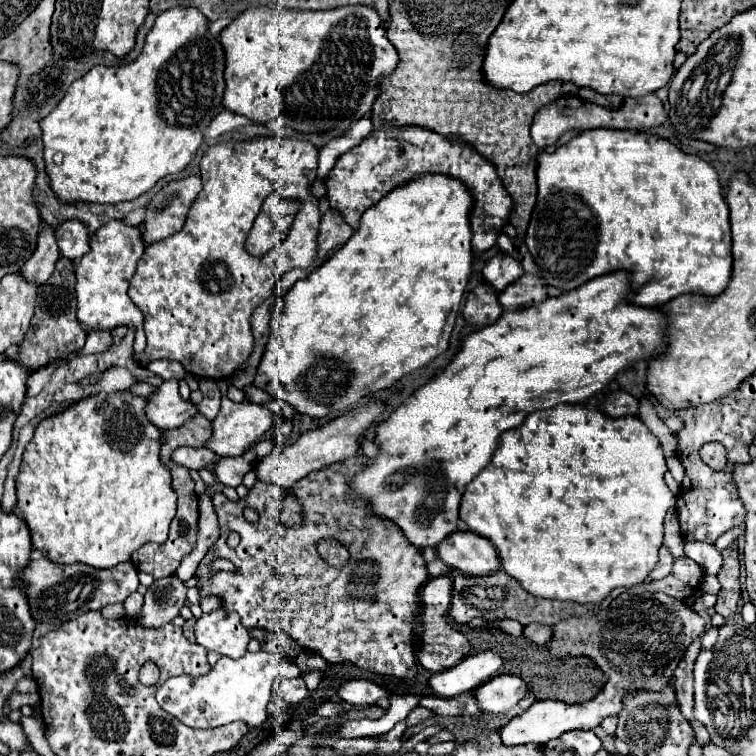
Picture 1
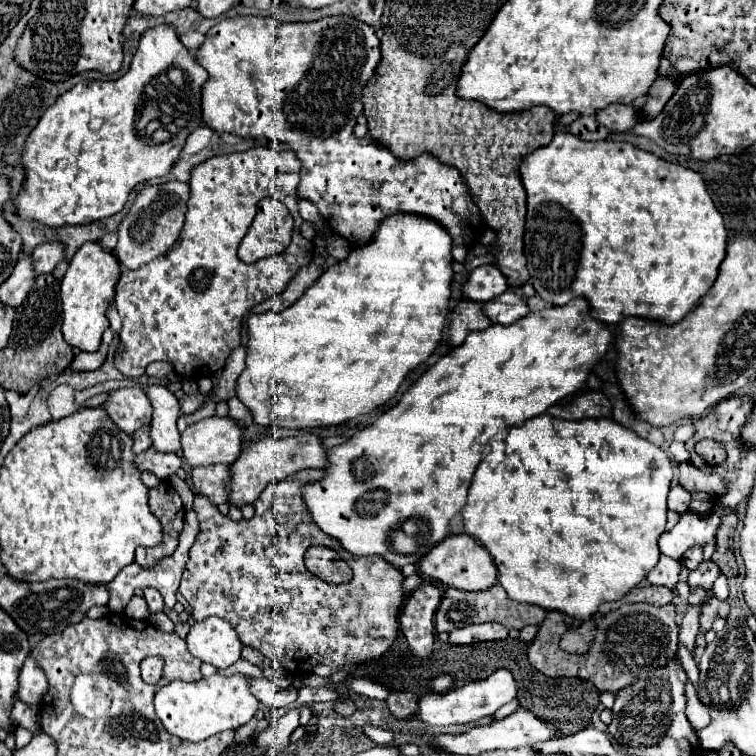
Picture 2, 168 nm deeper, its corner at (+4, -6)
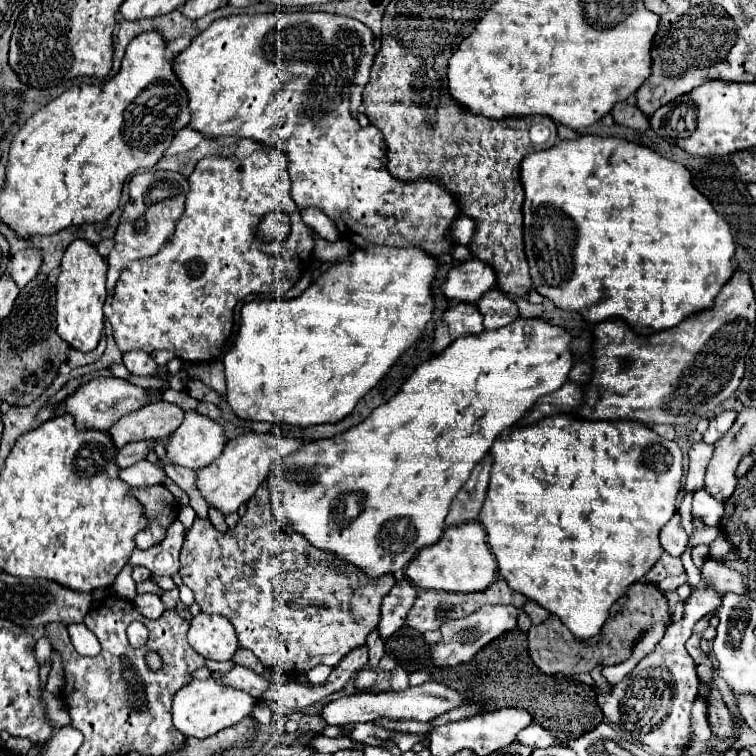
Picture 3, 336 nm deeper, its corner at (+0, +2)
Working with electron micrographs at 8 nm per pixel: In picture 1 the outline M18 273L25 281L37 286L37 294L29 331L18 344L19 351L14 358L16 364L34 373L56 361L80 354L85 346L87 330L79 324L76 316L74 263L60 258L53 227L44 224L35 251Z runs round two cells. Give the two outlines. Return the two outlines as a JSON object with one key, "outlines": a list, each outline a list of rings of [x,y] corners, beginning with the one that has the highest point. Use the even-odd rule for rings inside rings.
{"outlines":[[[[44,224],[41,235],[38,236],[37,245],[26,264],[19,270],[25,281],[40,286],[47,282],[55,269],[55,263],[60,259],[59,249],[56,245],[55,230]]],[[[60,258],[47,282],[37,286],[34,315],[30,321],[29,331],[19,342],[19,351],[14,358],[16,364],[34,373],[59,360],[80,354],[85,346],[87,330],[79,324],[76,316],[74,263],[67,258]]]]}

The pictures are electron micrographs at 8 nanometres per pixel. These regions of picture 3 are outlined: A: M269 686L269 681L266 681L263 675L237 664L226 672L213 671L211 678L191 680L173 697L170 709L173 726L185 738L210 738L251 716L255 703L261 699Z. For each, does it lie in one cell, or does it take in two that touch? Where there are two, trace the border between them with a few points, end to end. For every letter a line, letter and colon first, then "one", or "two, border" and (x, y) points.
A: two, border (211, 678), (228, 686), (238, 687), (257, 700)

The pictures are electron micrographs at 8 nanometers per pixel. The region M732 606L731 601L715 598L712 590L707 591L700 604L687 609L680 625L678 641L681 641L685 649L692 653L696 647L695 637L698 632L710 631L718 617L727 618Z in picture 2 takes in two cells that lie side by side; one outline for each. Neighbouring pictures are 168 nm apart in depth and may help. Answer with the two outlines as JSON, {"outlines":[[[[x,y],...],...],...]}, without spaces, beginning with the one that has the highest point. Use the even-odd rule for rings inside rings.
{"outlines":[[[[712,590],[707,591],[707,595],[701,600],[700,604],[695,607],[689,607],[685,616],[682,618],[680,625],[680,632],[678,641],[681,641],[685,645],[685,649],[688,649],[689,653],[694,651],[696,647],[696,639],[698,632],[700,632],[700,606],[708,601],[713,595]]],[[[711,595],[711,598],[700,606],[700,630],[710,631],[715,619],[727,618],[730,615],[732,606],[731,601],[718,599],[715,595]]]]}

